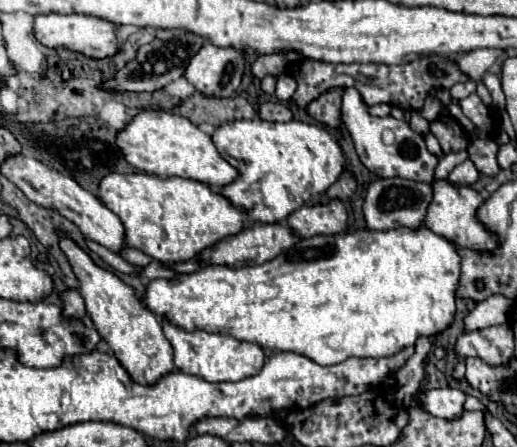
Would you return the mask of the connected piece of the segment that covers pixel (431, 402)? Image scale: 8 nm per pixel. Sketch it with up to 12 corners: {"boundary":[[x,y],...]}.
{"boundary":[[460,388],[426,390],[422,408],[444,420],[464,414]]}

